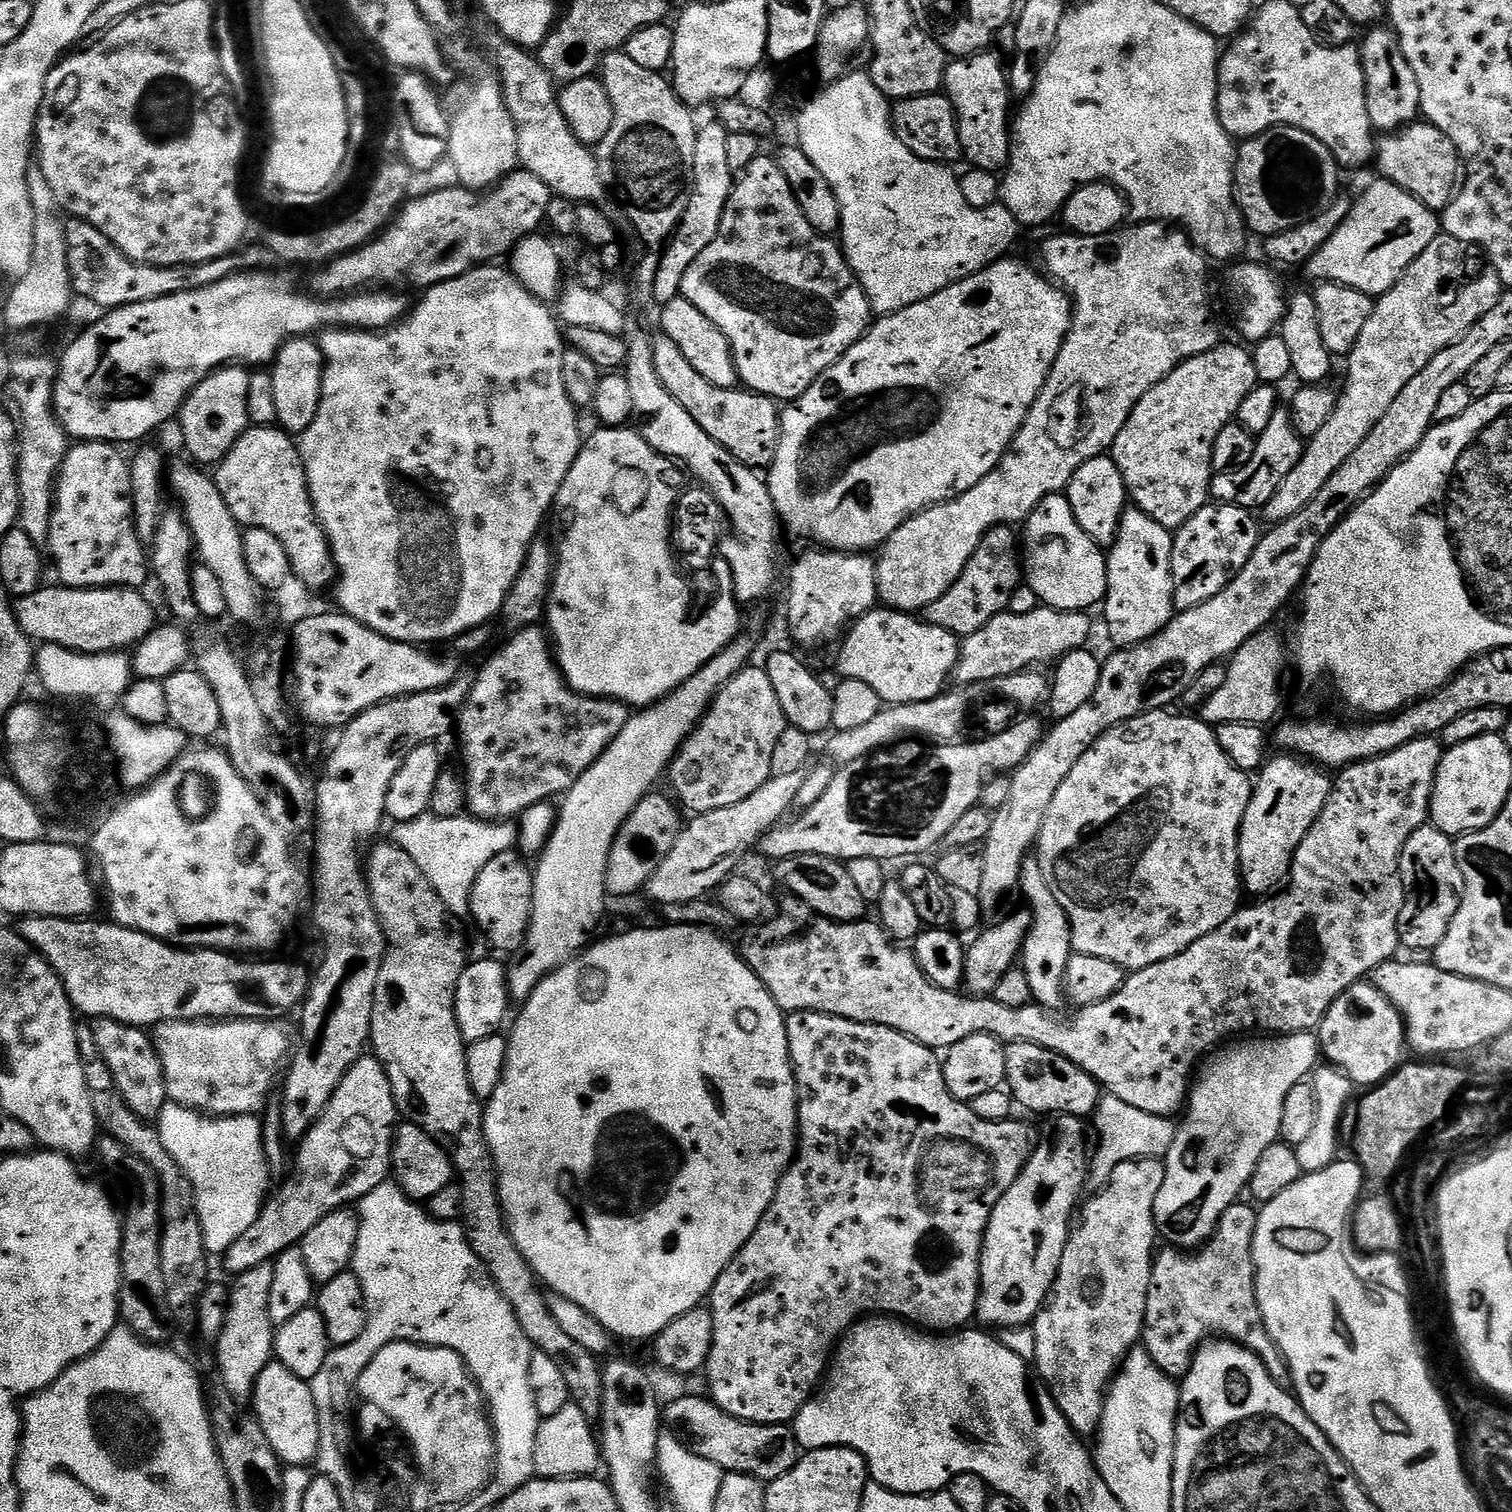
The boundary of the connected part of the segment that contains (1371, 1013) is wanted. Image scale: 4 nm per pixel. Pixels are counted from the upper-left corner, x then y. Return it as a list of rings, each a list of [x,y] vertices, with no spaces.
[[[1371,982],[1350,986],[1332,1003],[1320,1023],[1318,1039],[1323,1059],[1331,1067],[1346,1073],[1356,1086],[1379,1084],[1388,1079],[1405,1059],[1404,1019],[1386,994],[1382,994],[1382,990],[1375,988]]]

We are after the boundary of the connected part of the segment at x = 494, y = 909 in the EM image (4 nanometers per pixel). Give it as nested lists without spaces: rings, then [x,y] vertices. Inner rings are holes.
[[[519,851],[494,854],[486,866],[474,878],[470,894],[470,920],[480,927],[480,932],[489,940],[487,943],[500,952],[516,954],[524,947],[524,937],[528,935],[528,923],[532,917],[533,869]]]

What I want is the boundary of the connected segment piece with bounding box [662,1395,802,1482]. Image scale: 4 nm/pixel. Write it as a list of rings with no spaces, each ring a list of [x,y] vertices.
[[[707,1395],[680,1396],[662,1408],[662,1420],[694,1454],[712,1462],[724,1474],[741,1472],[767,1482],[782,1478],[800,1461],[802,1449],[788,1424],[755,1424],[726,1414]]]

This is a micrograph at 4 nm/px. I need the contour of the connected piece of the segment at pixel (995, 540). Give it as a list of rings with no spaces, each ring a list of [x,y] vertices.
[[[1006,524],[991,528],[982,538],[978,550],[974,550],[970,562],[966,562],[966,570],[962,570],[958,582],[954,582],[954,586],[950,586],[950,590],[946,590],[946,594],[942,594],[942,598],[938,598],[938,602],[930,602],[930,606],[922,613],[922,619],[926,624],[951,630],[957,638],[969,636],[985,628],[995,616],[1001,616],[1002,613],[1008,611],[1010,598],[1021,583],[1022,548],[1018,543],[1017,529]]]

